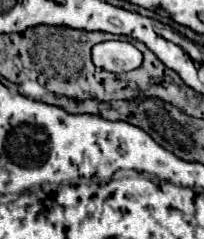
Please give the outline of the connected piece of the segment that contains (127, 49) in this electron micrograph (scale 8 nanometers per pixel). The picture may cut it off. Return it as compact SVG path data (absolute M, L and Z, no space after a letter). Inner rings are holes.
M106 40L106 42L98 42L92 46L92 62L98 68L120 74L120 72L128 72L140 66L142 52L134 48L130 42Z

